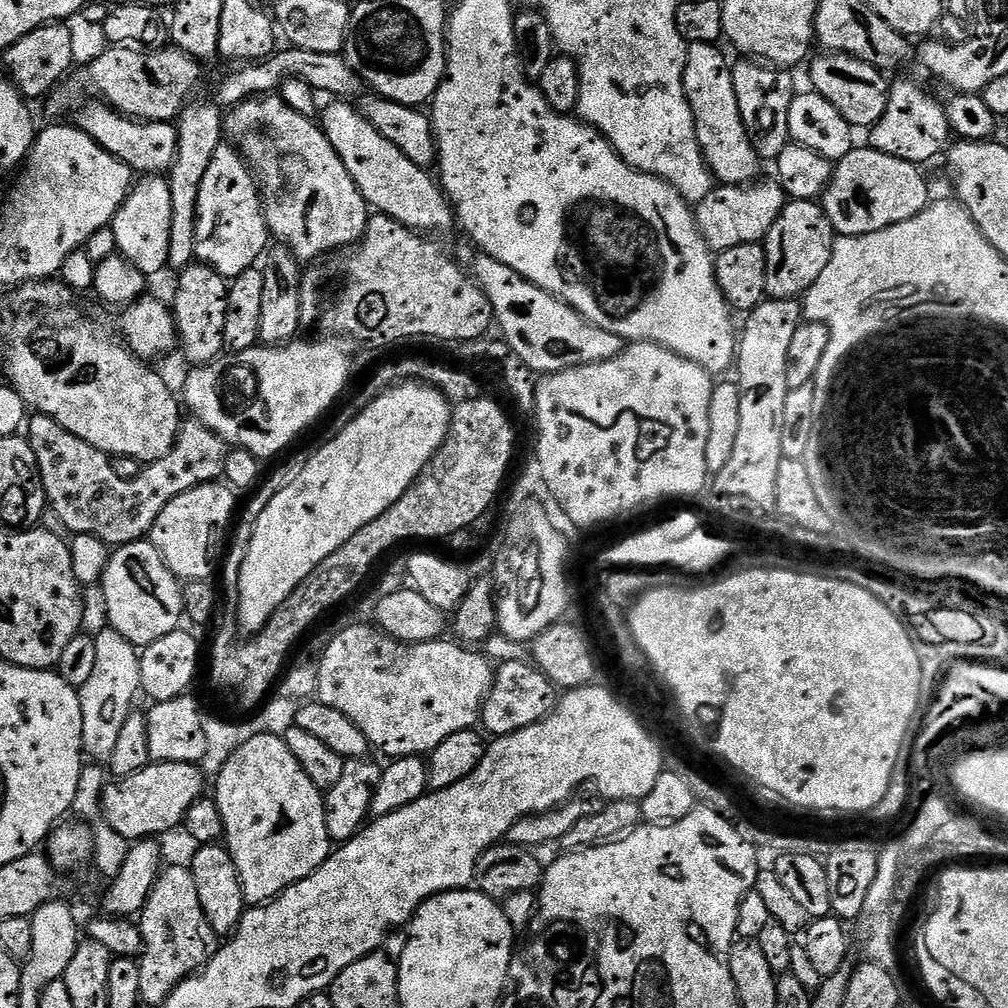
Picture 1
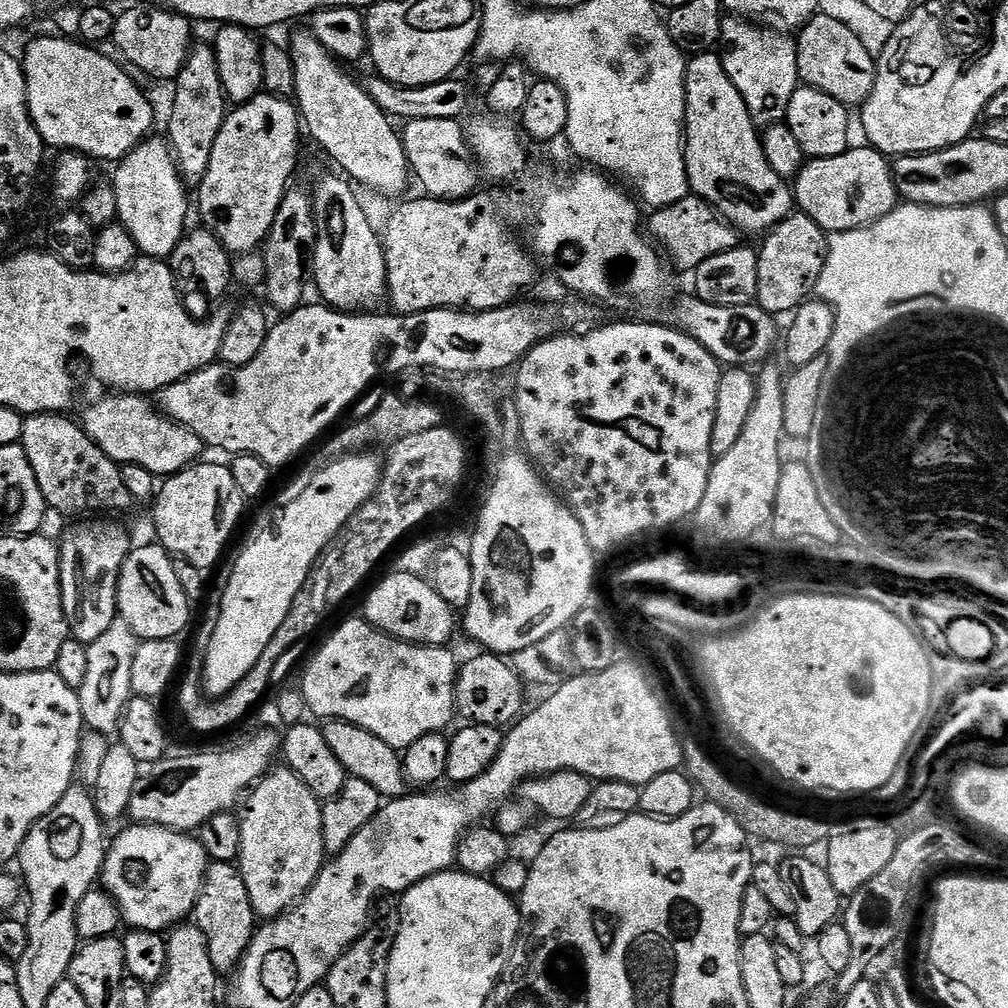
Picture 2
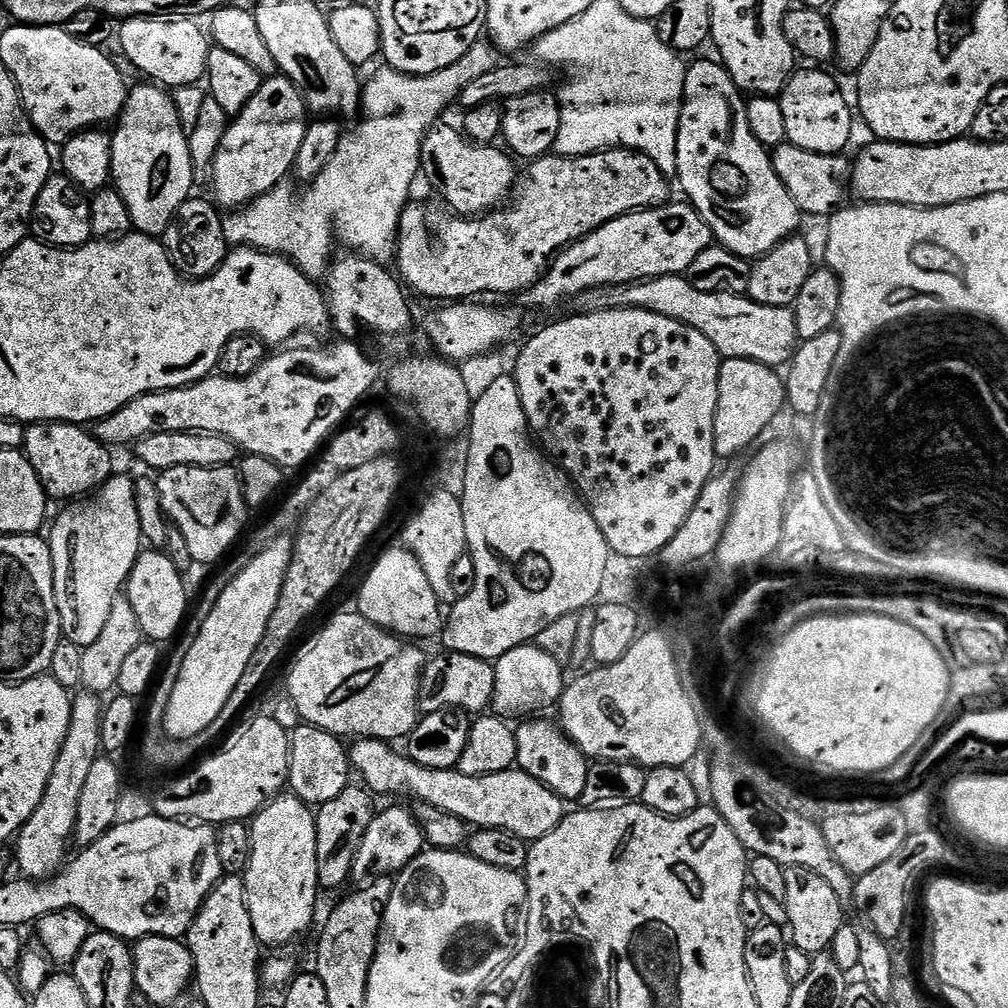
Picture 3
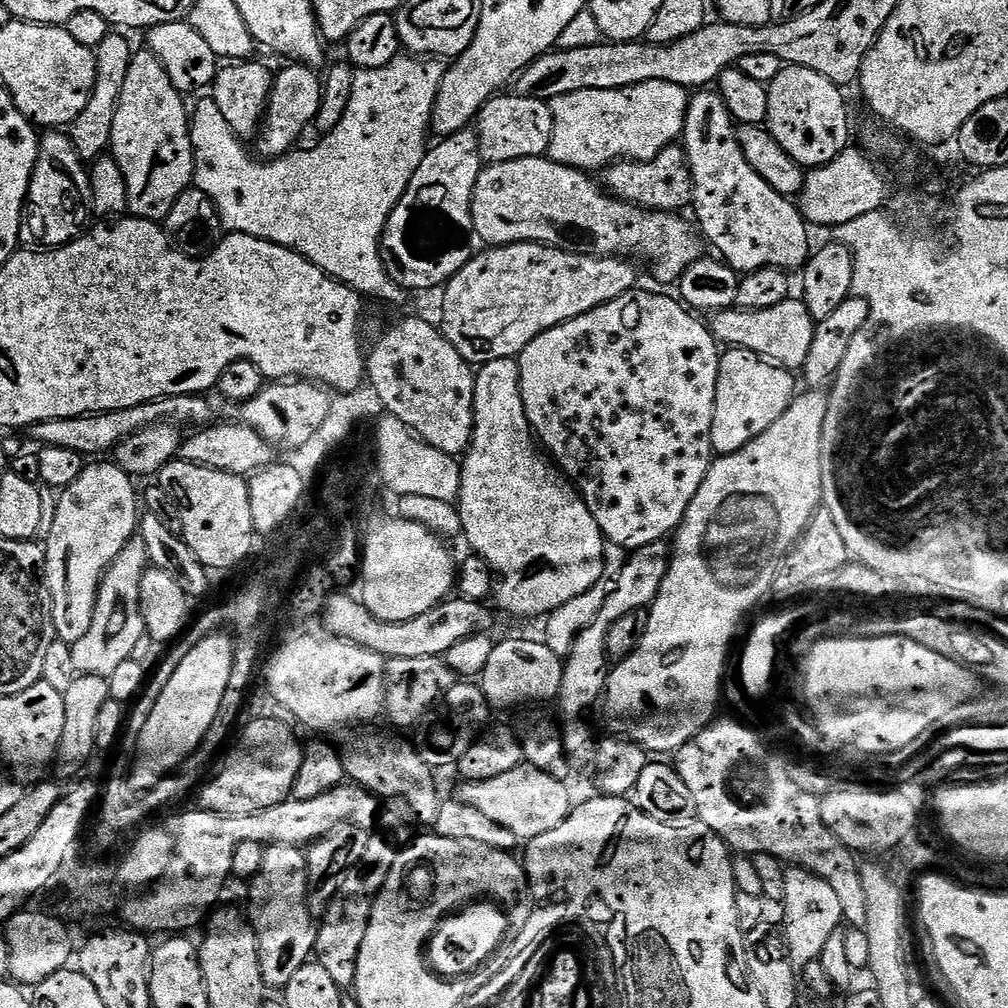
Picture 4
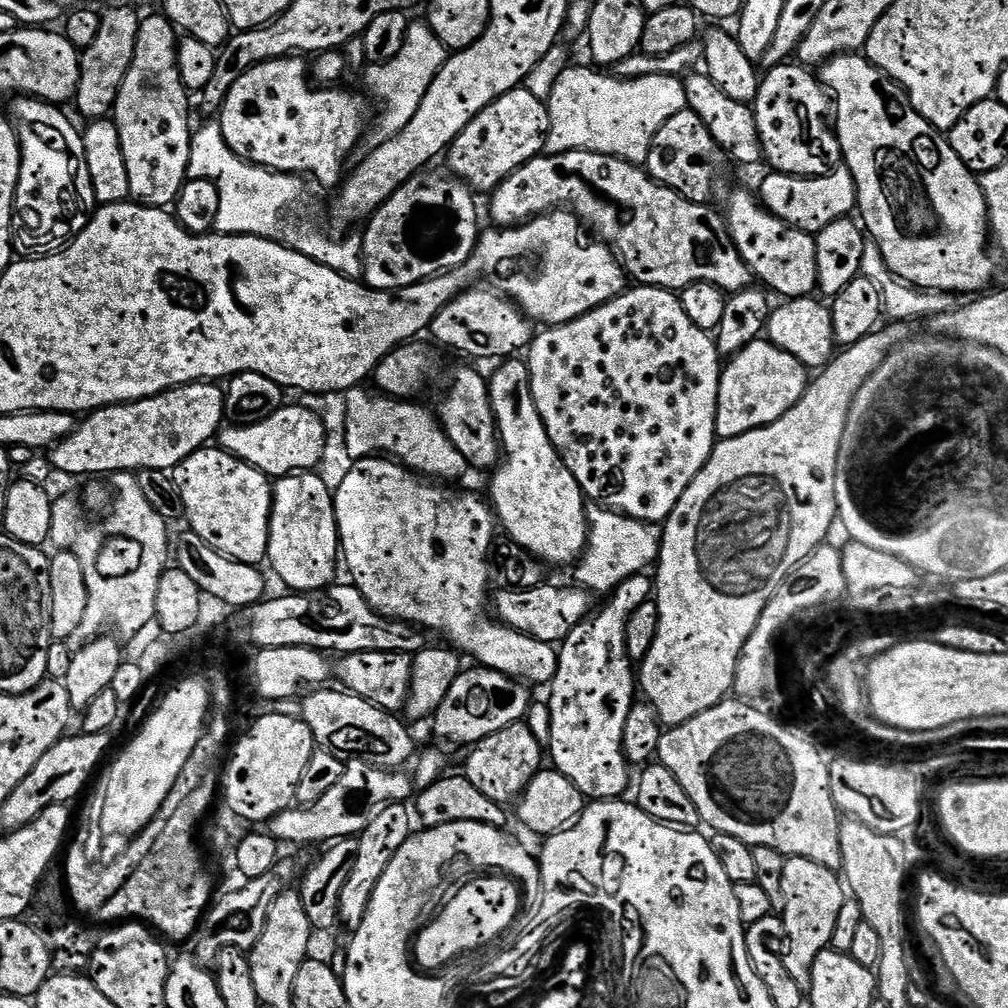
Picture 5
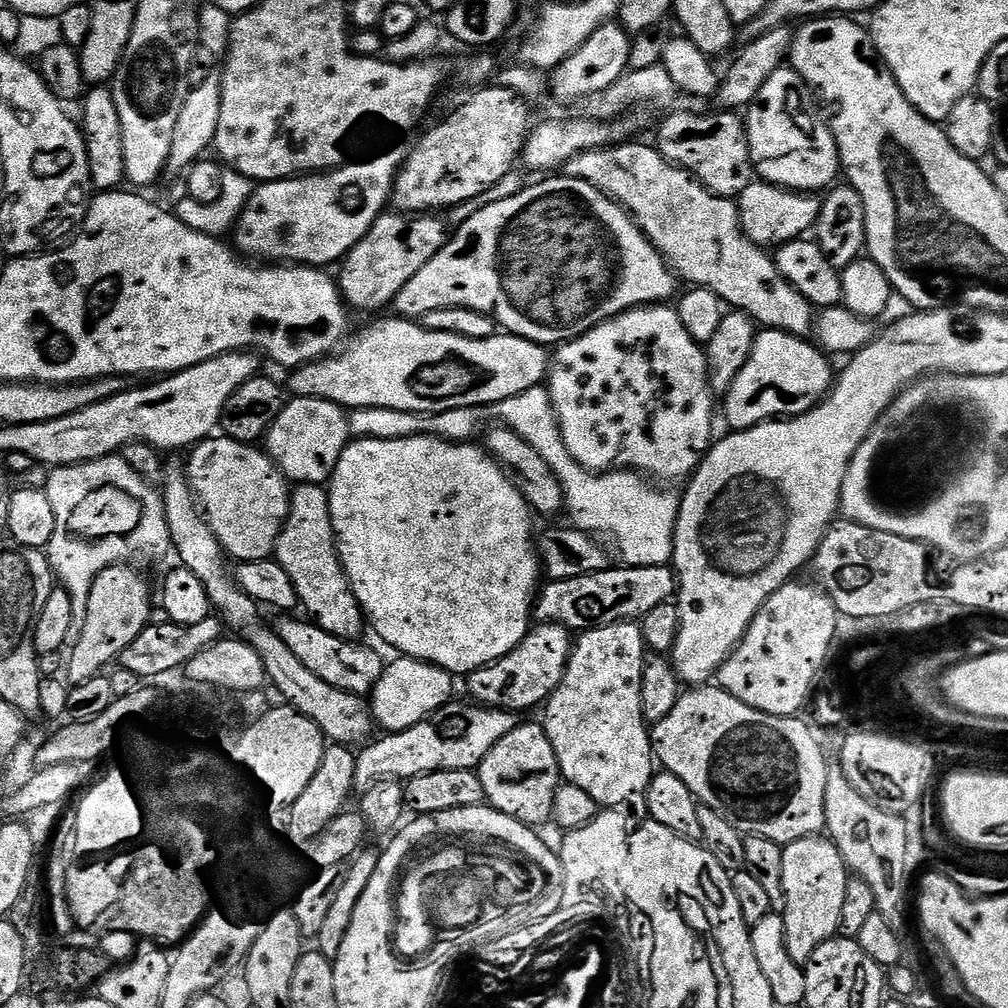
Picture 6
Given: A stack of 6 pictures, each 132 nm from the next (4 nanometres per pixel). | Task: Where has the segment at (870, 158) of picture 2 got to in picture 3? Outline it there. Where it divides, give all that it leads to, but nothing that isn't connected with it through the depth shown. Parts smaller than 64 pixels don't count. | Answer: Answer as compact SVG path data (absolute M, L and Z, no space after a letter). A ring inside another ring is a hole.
M785 142L775 148L771 157L778 178L782 178L782 186L786 186L786 194L794 198L805 217L831 217L845 203L844 192L846 196L850 188L850 160L847 160L847 155L823 156Z

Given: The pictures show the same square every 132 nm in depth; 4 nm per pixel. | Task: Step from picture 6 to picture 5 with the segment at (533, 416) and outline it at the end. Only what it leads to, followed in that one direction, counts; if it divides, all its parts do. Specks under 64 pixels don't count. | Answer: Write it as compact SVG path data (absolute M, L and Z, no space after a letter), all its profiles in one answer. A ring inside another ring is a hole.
M367 387L349 388L343 393L344 400L344 448L349 461L367 460L377 453L395 458L405 468L436 482L456 482L460 468L465 467L462 454L444 433L439 419L423 408L420 402L393 398L383 394L368 396ZM592 506L588 508L588 546L579 561L579 583L589 593L611 593L614 588L631 576L651 569L660 555L660 524L648 524L644 520L635 520L609 508Z

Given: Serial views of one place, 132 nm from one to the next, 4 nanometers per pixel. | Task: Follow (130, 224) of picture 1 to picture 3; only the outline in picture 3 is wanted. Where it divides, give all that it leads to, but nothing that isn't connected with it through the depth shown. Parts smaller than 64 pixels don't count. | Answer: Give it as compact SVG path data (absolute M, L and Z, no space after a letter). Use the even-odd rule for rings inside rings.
M140 82L131 89L128 101L120 112L120 119L115 125L116 132L112 138L112 179L120 197L126 202L126 210L130 210L132 227L135 231L145 232L148 236L163 237L170 226L176 211L193 195L192 176L194 169L190 158L190 146L186 135L186 124L180 121L180 112L163 87L151 82Z

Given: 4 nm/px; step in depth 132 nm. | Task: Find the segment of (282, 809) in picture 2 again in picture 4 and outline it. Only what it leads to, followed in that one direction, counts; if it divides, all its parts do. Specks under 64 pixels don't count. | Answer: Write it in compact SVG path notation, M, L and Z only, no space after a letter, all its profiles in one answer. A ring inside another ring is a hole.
M274 844L264 849L262 870L250 881L247 915L258 938L262 978L269 989L282 990L316 950L317 921L308 909L308 857L300 848Z

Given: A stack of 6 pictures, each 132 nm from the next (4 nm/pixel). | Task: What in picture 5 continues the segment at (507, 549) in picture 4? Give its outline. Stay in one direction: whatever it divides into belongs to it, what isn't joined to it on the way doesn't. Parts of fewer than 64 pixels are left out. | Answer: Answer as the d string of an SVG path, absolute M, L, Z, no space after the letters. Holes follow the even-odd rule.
M508 358L497 368L500 369L488 380L488 397L492 403L492 412L496 415L496 429L500 431L502 459L491 473L492 485L488 488L489 494L487 493L490 507L499 527L508 531L505 532L507 539L525 548L531 556L548 566L572 563L575 565L588 546L586 497L574 474L570 474L570 470L562 462L558 450L554 450L550 434L546 434L546 426L534 402L532 387L528 384L527 363L520 358Z

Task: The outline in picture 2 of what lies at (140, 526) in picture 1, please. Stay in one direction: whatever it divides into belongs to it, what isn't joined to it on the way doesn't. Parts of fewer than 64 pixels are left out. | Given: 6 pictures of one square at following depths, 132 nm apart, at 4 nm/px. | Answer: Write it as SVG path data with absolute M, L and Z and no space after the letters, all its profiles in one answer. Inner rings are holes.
M37 412L29 415L22 426L22 438L20 444L24 449L26 458L30 458L30 466L34 466L34 478L38 478L38 490L42 490L42 498L49 509L61 512L64 516L76 516L72 518L88 518L93 514L116 514L112 512L124 512L134 504L132 495L126 490L126 486L120 481L120 468L115 460L100 449L84 433L83 427L76 424L64 414L54 412Z

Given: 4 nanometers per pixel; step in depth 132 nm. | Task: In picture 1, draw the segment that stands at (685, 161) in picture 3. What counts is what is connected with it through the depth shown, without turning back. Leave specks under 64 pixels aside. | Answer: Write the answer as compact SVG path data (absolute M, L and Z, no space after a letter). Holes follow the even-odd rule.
M716 44L687 45L684 96L693 114L697 144L713 177L721 185L751 184L757 179L756 171L762 167L762 161L746 134L746 126L738 110L738 94L734 94L730 60L718 49Z

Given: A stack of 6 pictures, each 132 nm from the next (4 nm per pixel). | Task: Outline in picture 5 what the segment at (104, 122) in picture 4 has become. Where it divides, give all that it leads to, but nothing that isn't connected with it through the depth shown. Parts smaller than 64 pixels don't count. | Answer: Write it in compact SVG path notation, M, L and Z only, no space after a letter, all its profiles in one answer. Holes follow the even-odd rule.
M124 4L103 9L98 38L94 38L90 47L83 49L80 58L80 81L76 87L74 105L85 116L85 121L105 119L115 109L126 70L130 70L130 62L134 58L141 19L141 13L136 13Z

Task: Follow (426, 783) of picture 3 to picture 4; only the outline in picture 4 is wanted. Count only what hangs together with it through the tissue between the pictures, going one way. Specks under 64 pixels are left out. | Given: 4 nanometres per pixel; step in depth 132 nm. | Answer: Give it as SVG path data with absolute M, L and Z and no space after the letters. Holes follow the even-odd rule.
M531 766L506 770L506 774L498 774L498 778L469 780L461 783L461 785L458 798L462 802L466 802L466 806L474 806L482 814L486 814L494 822L498 822L498 826L506 826L506 830L511 830L516 835L517 841L520 842L538 838L538 834L547 834L549 830L554 830L554 826L562 826L562 822L566 822L566 818L571 814L574 807L572 792L567 788L569 785L565 781L554 778L550 774Z

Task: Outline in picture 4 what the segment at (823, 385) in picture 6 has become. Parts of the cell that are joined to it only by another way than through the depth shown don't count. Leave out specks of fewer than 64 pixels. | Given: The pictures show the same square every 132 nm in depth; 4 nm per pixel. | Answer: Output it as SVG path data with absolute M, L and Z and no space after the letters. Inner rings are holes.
M729 347L721 355L716 387L716 413L712 423L712 451L729 456L746 446L758 434L770 430L792 405L797 395L797 377L789 369L765 359L750 349Z

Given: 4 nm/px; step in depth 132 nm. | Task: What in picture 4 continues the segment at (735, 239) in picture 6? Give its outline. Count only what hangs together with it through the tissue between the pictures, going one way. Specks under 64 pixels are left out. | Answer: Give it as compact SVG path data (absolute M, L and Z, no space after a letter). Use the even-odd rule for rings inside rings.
M535 156L534 158L514 159L510 162L488 164L480 172L478 182L475 184L475 190L472 192L471 216L474 218L475 237L487 247L500 247L502 245L539 243L549 244L552 247L572 249L576 253L586 254L594 257L618 256L621 258L636 258L638 256L649 262L653 276L662 284L675 285L682 273L689 268L694 261L701 259L700 252L701 239L695 230L695 227L682 219L681 215L668 212L654 212L648 209L639 208L636 204L630 204L620 200L610 194L596 181L589 178L591 176L587 171L579 168L568 167L562 163L555 163L546 156Z

